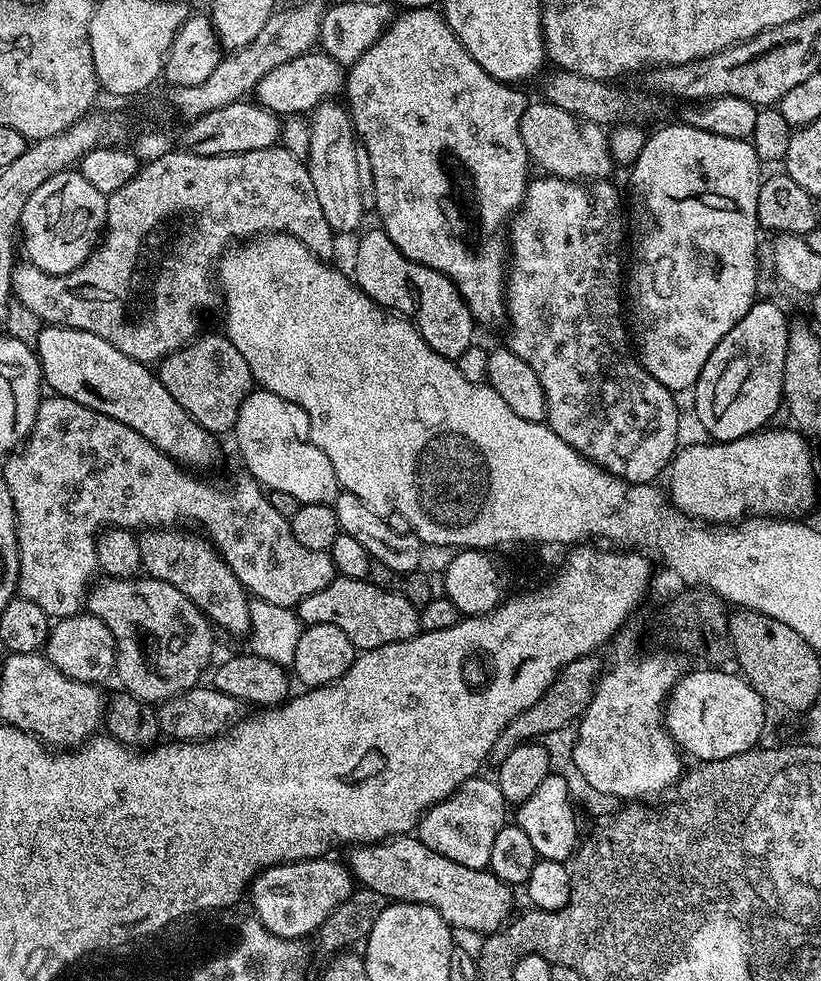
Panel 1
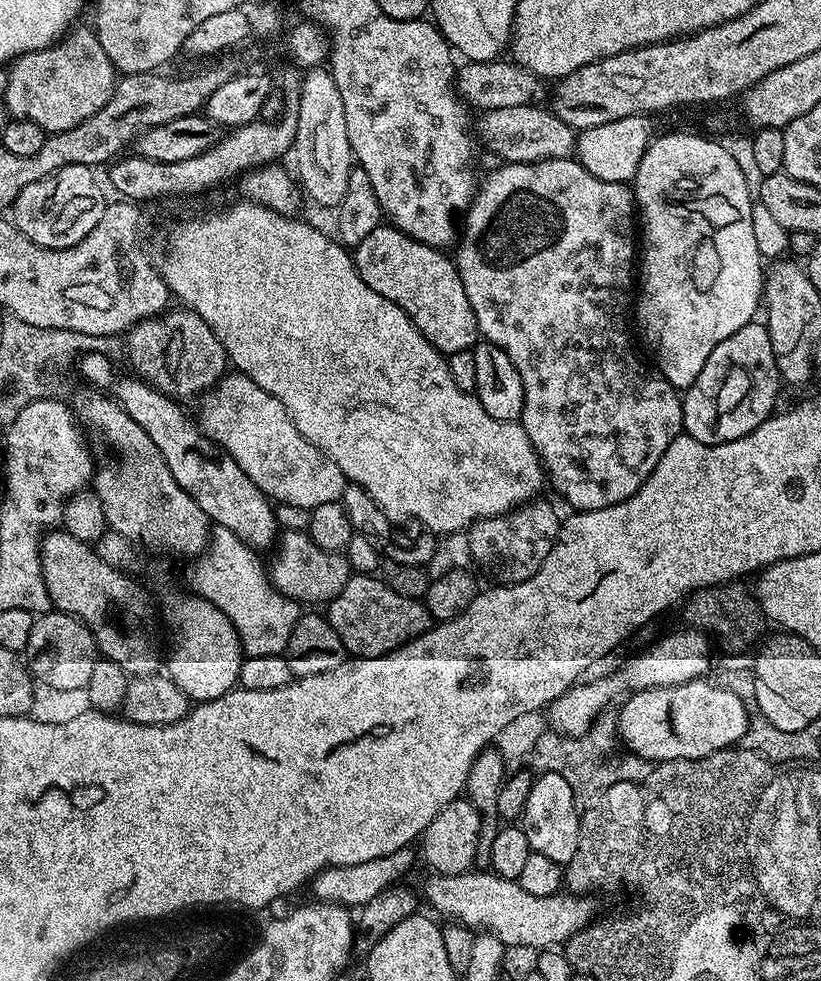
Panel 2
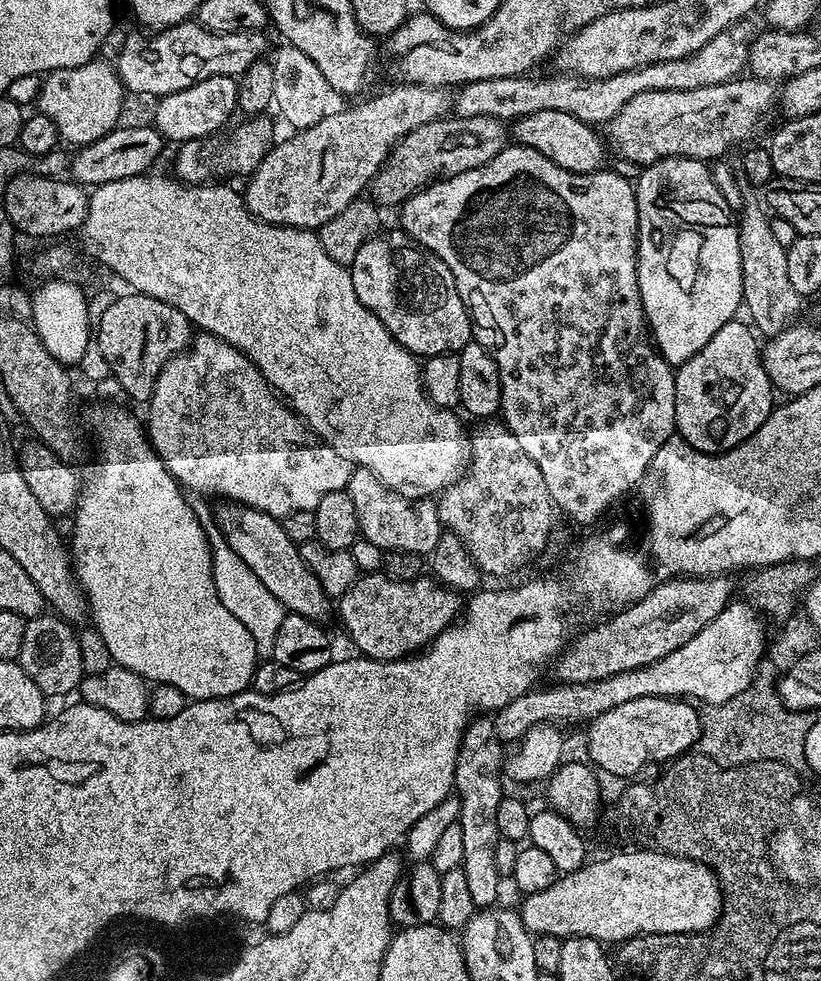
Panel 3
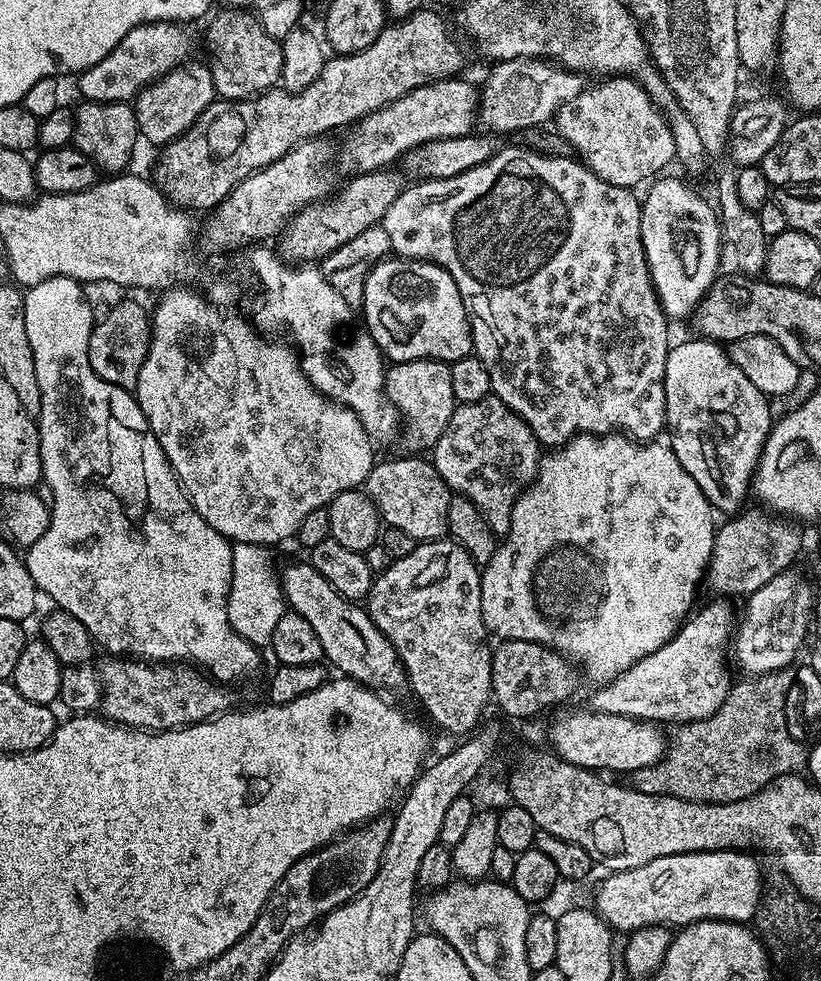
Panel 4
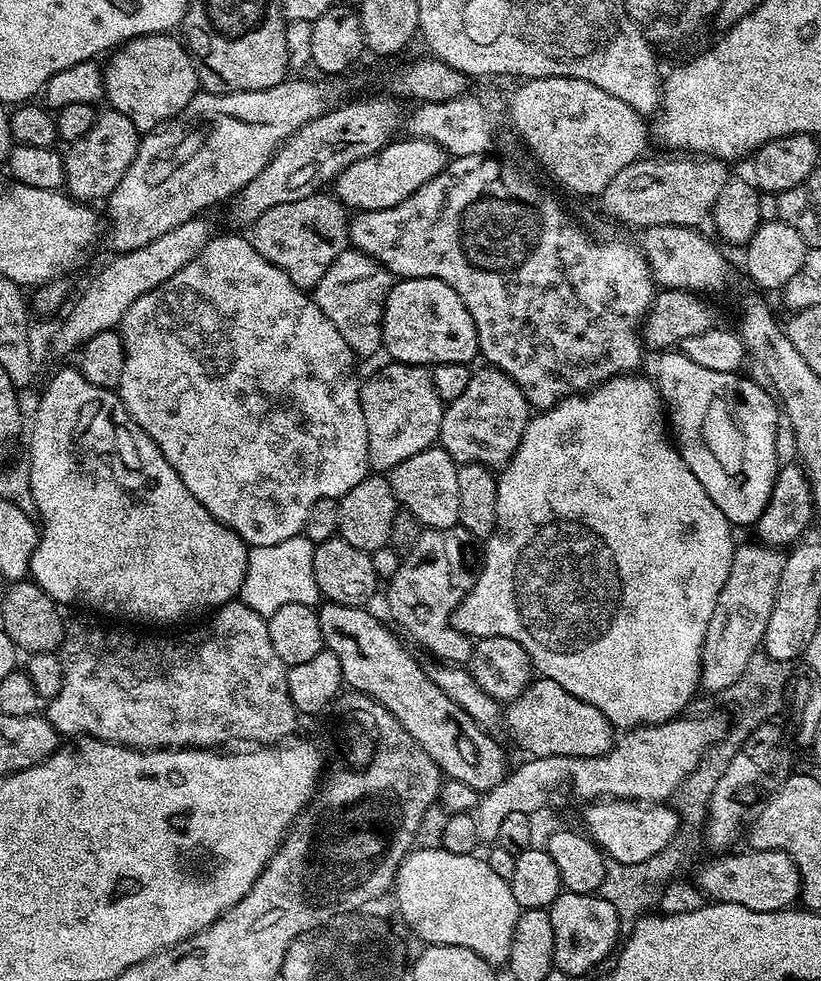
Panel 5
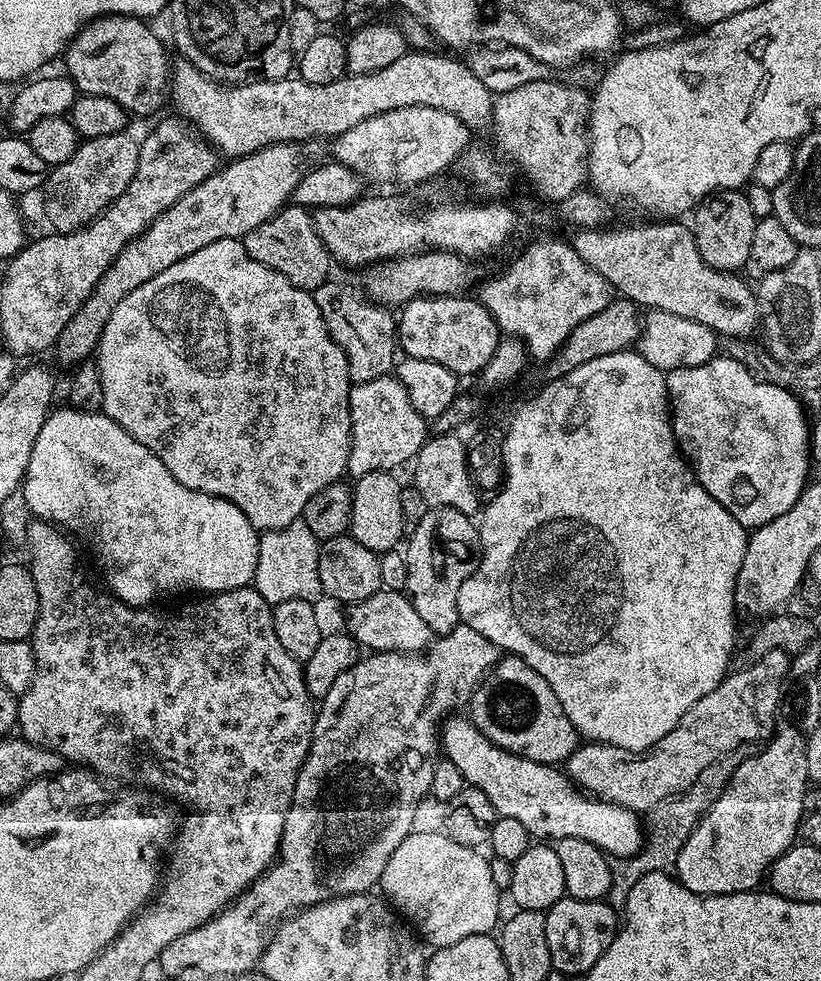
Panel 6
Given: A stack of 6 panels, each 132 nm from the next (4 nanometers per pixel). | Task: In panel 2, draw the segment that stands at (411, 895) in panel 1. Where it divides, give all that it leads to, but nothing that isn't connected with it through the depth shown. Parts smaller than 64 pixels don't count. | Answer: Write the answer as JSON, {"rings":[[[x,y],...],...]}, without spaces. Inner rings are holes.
{"rings":[[[473,870],[453,876],[432,874],[429,877],[422,896],[425,901],[428,899],[433,908],[431,911],[437,917],[445,916],[445,921],[459,922],[465,928],[493,932],[509,949],[543,950],[549,946],[564,946],[572,935],[594,920],[585,895],[557,894],[538,898],[538,894],[526,894],[519,882],[502,878],[491,870]]]}

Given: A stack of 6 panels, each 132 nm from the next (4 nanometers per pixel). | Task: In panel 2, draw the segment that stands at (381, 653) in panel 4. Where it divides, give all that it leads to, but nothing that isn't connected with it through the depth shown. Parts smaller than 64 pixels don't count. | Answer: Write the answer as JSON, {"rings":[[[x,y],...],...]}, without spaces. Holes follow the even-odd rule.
{"rings":[[[128,376],[122,377],[110,389],[111,395],[126,410],[126,414],[134,418],[134,422],[138,422],[138,426],[150,434],[154,446],[162,450],[162,458],[166,458],[166,466],[170,466],[170,474],[174,474],[174,482],[178,482],[178,486],[182,486],[182,490],[186,490],[186,494],[198,502],[213,525],[226,526],[226,530],[236,534],[246,546],[257,550],[271,549],[278,540],[273,501],[258,490],[250,478],[246,478],[246,470],[242,470],[234,458],[230,458],[227,452],[200,431],[193,417],[191,420],[176,405],[179,403],[173,397],[165,396],[144,380]]]}

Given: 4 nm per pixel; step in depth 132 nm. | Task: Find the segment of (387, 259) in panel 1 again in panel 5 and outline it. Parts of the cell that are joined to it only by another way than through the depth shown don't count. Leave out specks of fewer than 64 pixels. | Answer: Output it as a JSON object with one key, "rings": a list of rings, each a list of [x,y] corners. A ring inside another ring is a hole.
{"rings":[[[400,278],[393,283],[384,303],[382,338],[384,339],[383,351],[385,353],[388,351],[392,355],[389,357],[398,364],[435,366],[458,362],[471,365],[472,359],[477,359],[480,351],[478,330],[474,326],[474,318],[470,310],[466,310],[462,298],[458,298],[458,294],[438,278],[410,278],[409,280]]]}

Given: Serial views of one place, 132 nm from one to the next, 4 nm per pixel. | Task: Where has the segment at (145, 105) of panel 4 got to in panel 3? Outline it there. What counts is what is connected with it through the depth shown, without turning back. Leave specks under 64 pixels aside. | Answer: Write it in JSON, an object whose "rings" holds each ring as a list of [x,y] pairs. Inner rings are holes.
{"rings":[[[215,76],[214,78],[202,78],[202,82],[194,82],[194,86],[186,86],[186,90],[178,90],[174,94],[166,94],[155,101],[156,113],[153,114],[151,123],[165,141],[183,142],[185,140],[212,138],[220,131],[219,128],[231,118],[237,115],[238,109],[238,80],[235,76]]]}

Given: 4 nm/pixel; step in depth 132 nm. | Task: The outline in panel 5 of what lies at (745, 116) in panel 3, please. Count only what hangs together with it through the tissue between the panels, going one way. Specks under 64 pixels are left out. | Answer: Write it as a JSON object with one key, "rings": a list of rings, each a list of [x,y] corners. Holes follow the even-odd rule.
{"rings":[[[547,76],[537,80],[524,80],[521,88],[512,96],[512,124],[515,135],[521,141],[528,143],[530,151],[536,155],[536,160],[557,180],[565,184],[576,196],[599,197],[610,184],[610,178],[618,174],[626,166],[645,155],[644,147],[650,140],[650,128],[645,117],[634,111],[622,98],[614,98],[614,94],[606,94],[598,86],[590,82],[582,82],[578,78],[565,76]]]}

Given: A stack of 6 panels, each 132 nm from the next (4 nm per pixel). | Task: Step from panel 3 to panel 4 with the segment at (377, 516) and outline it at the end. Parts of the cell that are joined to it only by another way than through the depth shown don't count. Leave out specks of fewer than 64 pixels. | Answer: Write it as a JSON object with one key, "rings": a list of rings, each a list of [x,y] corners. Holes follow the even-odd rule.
{"rings":[[[403,454],[397,460],[373,463],[370,474],[363,482],[363,491],[374,502],[381,521],[394,530],[410,534],[417,542],[441,539],[448,531],[446,510],[450,489],[432,465],[431,459],[420,454]]]}

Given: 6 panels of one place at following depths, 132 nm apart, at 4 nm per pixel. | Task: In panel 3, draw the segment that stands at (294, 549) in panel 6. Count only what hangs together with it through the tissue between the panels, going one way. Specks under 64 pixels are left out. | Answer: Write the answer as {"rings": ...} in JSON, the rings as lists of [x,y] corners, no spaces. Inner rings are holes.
{"rings":[[[199,494],[189,495],[188,501],[212,548],[214,586],[218,590],[222,606],[226,606],[226,610],[230,610],[230,614],[234,614],[234,618],[238,618],[238,622],[242,622],[242,626],[250,630],[250,638],[254,638],[257,653],[264,658],[271,657],[278,626],[282,626],[282,618],[286,614],[284,607],[280,605],[278,598],[274,598],[274,594],[270,594],[270,590],[266,590],[266,586],[262,586],[258,574],[254,574],[254,570],[250,570],[250,566],[246,566],[246,562],[242,562],[242,558],[234,554],[234,550],[230,550],[230,542],[226,542],[216,521],[213,505]]]}

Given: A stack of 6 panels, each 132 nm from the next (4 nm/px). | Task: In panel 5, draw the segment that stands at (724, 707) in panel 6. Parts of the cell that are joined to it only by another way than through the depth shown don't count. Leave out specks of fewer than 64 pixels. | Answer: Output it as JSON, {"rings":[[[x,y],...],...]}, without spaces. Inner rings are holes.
{"rings":[[[696,716],[693,720],[684,720],[685,718],[677,718],[674,720],[668,720],[665,724],[649,724],[647,726],[641,726],[639,728],[634,728],[623,733],[624,736],[613,743],[612,748],[606,754],[601,756],[595,756],[594,758],[578,758],[577,756],[534,756],[525,759],[525,764],[520,764],[511,769],[508,775],[504,777],[504,780],[490,789],[490,791],[483,793],[480,796],[480,804],[477,806],[474,813],[475,825],[477,830],[477,838],[480,842],[495,842],[498,838],[498,829],[502,827],[502,818],[506,818],[509,814],[526,814],[527,816],[532,816],[540,812],[543,808],[564,808],[568,804],[568,800],[584,800],[583,802],[595,802],[601,798],[607,798],[610,800],[635,800],[642,804],[659,804],[661,802],[668,802],[675,797],[678,786],[682,786],[682,782],[685,778],[689,776],[696,767],[699,766],[700,761],[704,759],[706,753],[713,746],[711,744],[716,744],[725,739],[730,731],[730,724],[728,725],[726,721],[720,716]]]}

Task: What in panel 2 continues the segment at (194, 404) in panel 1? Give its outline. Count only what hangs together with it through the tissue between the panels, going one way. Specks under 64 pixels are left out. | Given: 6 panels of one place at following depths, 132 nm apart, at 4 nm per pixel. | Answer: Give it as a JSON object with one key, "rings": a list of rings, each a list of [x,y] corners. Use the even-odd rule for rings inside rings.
{"rings":[[[183,306],[177,309],[177,312],[168,310],[161,315],[151,316],[149,320],[133,324],[128,329],[128,360],[132,363],[131,371],[139,379],[165,396],[199,397],[215,389],[217,382],[229,371],[230,361],[214,330],[210,330],[210,326],[206,326],[198,314]]]}

